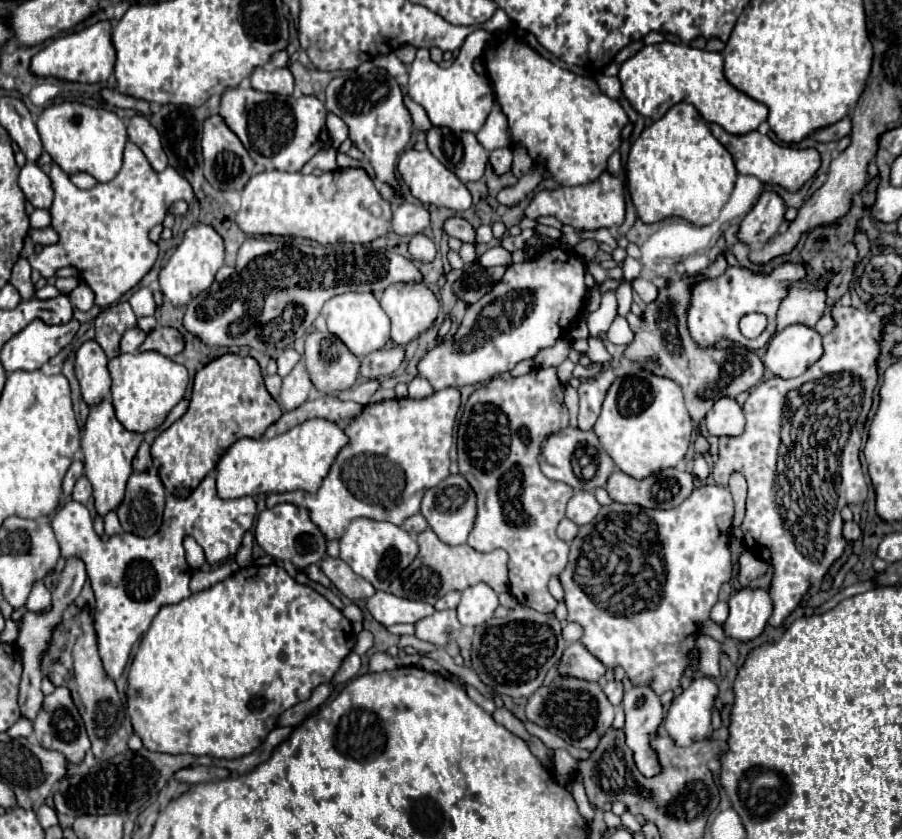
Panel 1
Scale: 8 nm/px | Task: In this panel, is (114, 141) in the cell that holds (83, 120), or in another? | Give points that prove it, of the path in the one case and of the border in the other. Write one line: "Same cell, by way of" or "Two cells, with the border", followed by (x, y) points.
Same cell, by way of (110, 139)

